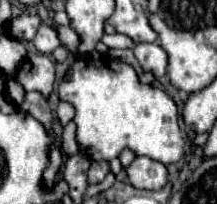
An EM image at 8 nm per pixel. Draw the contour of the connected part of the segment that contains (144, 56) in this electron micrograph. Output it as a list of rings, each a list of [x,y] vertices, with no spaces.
[[[137,44],[133,52],[145,72],[151,72],[155,78],[165,76],[167,54],[159,44]]]

